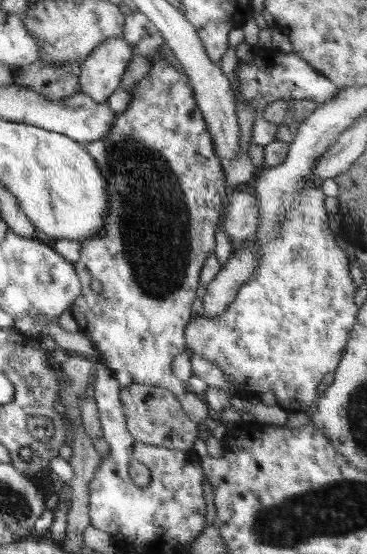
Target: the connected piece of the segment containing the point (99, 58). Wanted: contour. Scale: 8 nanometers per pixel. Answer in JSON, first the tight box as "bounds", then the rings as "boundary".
{"bounds":[78,38,133,103],"boundary":[[[121,38],[107,39],[95,47],[80,65],[78,78],[81,92],[97,103],[106,103],[108,97],[120,88],[120,82],[133,53]]]}

